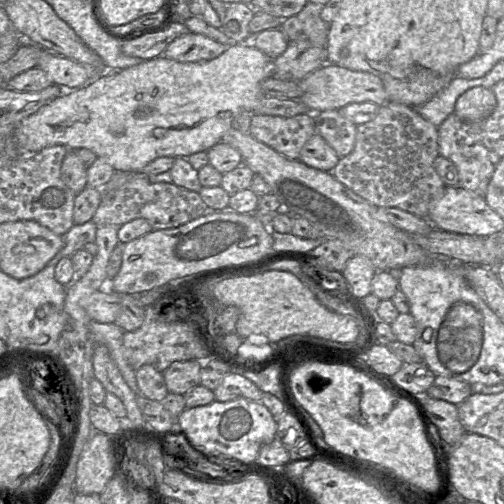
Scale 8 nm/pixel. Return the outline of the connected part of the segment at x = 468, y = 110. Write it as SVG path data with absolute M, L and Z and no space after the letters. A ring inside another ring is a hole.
M473 87L456 100L454 114L463 121L476 122L492 114L496 108L496 97L490 88Z

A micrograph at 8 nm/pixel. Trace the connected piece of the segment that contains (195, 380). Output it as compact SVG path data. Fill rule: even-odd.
M198 360L173 362L163 371L168 391L184 395L191 388L200 385L201 369L202 362Z

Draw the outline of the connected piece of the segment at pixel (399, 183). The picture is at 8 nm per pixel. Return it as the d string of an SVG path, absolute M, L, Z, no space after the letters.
M387 102L379 107L377 115L371 121L357 126L354 149L347 156L340 158L334 169L328 173L376 207L399 208L428 219L431 201L446 187L434 168L434 160L438 156L438 127L425 120L411 106Z

